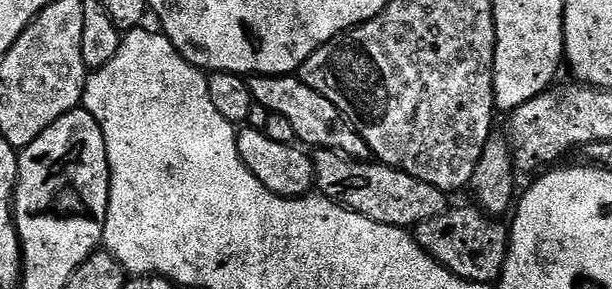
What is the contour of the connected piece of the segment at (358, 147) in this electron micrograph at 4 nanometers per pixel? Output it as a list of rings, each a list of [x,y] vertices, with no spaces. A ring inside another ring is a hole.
[[[253,75],[248,78],[248,83],[254,102],[267,107],[269,113],[285,116],[290,121],[297,141],[302,146],[313,151],[333,149],[337,153],[345,154],[346,157],[358,159],[370,156],[367,143],[359,135],[359,131],[355,131],[353,124],[342,115],[339,107],[335,107],[335,103],[331,103],[331,99],[323,99],[323,95],[319,95],[319,91],[311,91],[311,87],[307,87],[307,83],[303,83],[300,76],[262,77]]]

